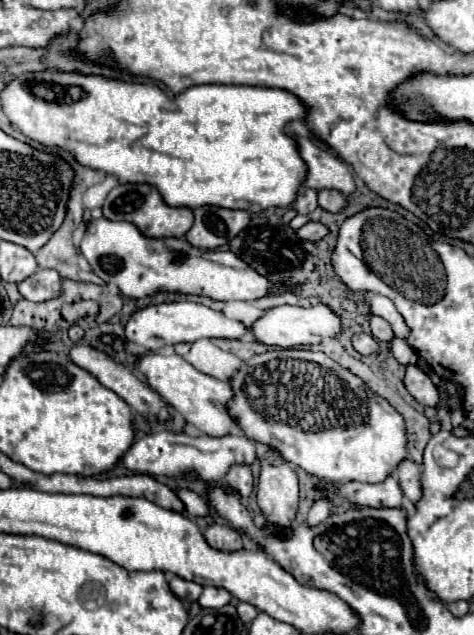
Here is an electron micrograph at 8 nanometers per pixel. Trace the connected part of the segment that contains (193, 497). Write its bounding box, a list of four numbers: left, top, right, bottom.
[177,490,209,518]

